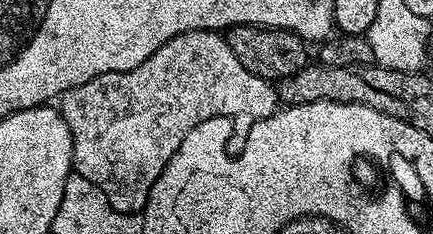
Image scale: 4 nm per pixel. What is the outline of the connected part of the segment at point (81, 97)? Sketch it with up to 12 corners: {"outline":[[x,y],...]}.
{"outline":[[214,30],[62,95],[73,170],[138,215],[181,140],[277,90]]}

